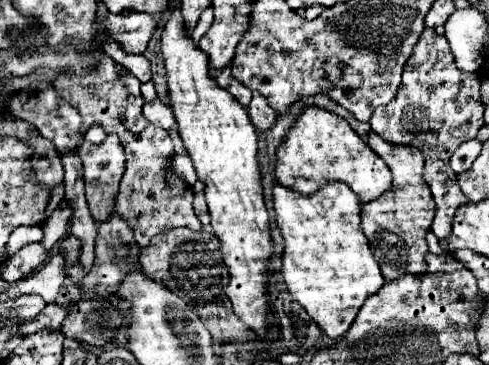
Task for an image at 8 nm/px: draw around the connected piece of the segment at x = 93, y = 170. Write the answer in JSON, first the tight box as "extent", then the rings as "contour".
{"extent":[78,134,124,220],"contour":[[[108,134],[102,144],[92,144],[92,142],[84,140],[78,146],[78,156],[84,166],[84,184],[86,184],[84,190],[86,190],[86,200],[88,200],[90,212],[92,212],[94,220],[104,220],[110,212],[110,204],[114,202],[114,198],[118,194],[120,178],[124,174],[124,152],[122,152],[120,140],[114,134]]]}

